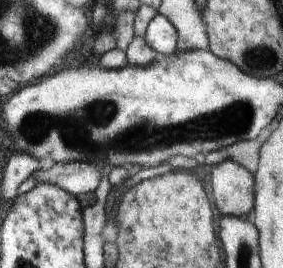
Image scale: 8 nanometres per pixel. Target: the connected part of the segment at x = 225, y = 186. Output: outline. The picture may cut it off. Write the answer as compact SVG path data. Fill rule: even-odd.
M228 159L215 164L209 181L212 187L212 200L220 213L233 214L242 218L250 217L253 206L253 175L245 166Z

